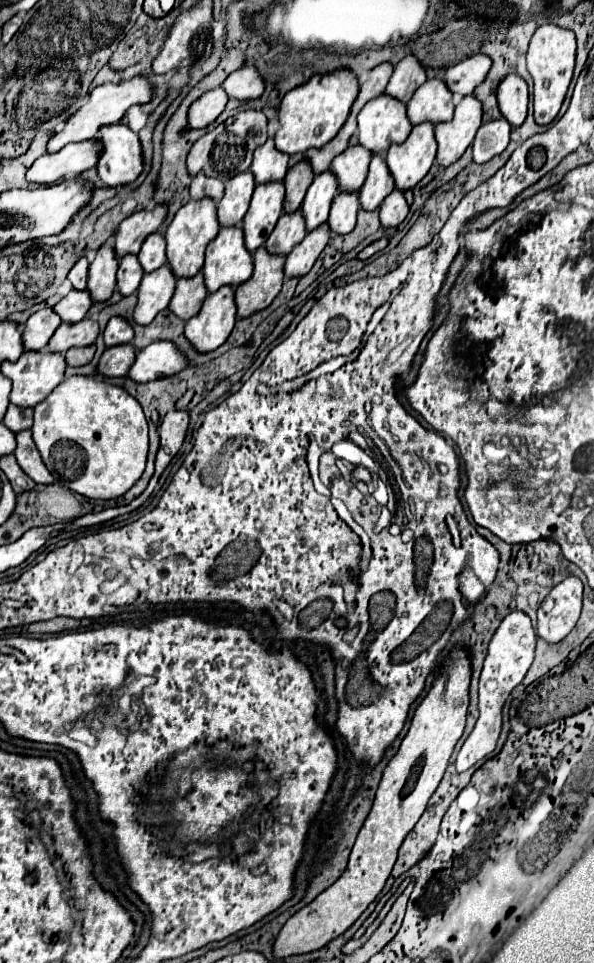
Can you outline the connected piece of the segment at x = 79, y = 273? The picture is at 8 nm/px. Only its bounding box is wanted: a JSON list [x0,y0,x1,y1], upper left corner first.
[68,257,88,289]

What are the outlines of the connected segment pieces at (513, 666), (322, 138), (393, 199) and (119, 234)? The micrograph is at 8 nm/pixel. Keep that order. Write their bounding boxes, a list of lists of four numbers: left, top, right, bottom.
[[456,611,536,771],[276,69,358,153],[380,189,410,227],[116,203,166,257]]

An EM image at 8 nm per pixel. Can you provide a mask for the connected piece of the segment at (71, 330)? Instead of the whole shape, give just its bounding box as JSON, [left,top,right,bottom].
[48,319,98,353]

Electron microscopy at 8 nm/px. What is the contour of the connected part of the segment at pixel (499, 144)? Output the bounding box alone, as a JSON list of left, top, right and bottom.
[472,119,510,163]

